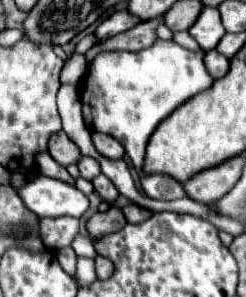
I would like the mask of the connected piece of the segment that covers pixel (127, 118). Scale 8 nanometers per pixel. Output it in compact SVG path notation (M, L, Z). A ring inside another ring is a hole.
M157 39L149 49L143 51L117 51L99 55L93 61L93 71L89 71L87 79L81 83L81 101L83 101L83 117L85 125L91 131L101 131L113 135L131 157L135 169L139 171L141 185L147 197L151 199L181 199L185 197L183 185L171 181L165 175L143 175L143 155L145 145L155 131L155 127L179 105L187 99L195 97L201 91L207 91L213 85L213 77L209 75L203 63L205 51L189 51L175 41Z

